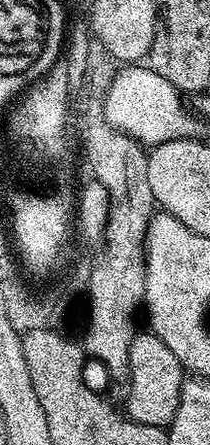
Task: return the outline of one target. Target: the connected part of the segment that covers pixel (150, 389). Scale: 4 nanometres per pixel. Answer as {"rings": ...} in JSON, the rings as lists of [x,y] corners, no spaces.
{"rings":[[[153,333],[135,334],[130,346],[130,396],[126,399],[124,411],[135,423],[156,425],[166,429],[174,420],[178,408],[178,398],[182,392],[184,382],[184,368],[182,362],[156,337]]]}

